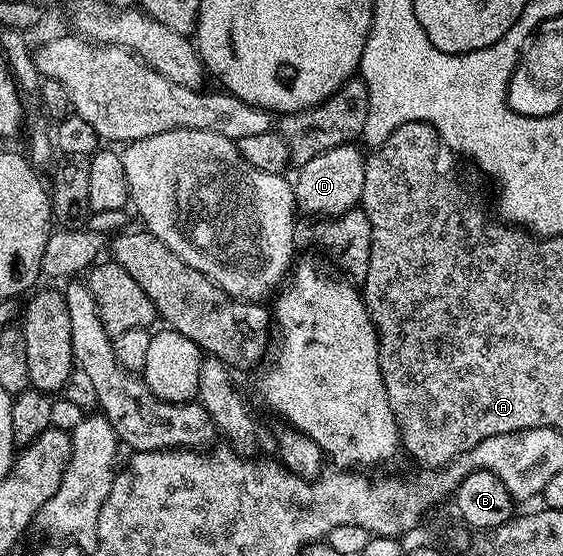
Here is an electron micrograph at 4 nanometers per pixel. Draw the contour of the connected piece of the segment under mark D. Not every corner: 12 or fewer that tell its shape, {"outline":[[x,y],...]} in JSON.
{"outline":[[357,143],[301,164],[294,199],[314,216],[359,207],[366,156]]}

